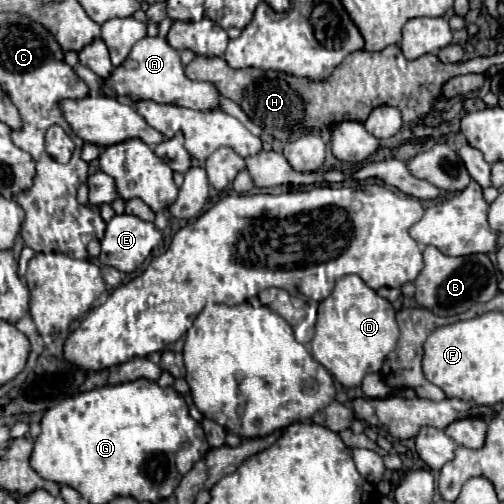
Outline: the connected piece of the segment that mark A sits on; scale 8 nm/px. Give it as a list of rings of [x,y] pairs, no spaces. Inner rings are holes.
[[[146,36],[136,42],[124,64],[116,66],[108,78],[102,78],[102,94],[110,98],[128,98],[130,102],[152,100],[158,104],[172,104],[192,110],[212,110],[218,106],[218,92],[210,82],[194,82],[184,74],[184,66],[180,64],[180,54],[160,36]]]

